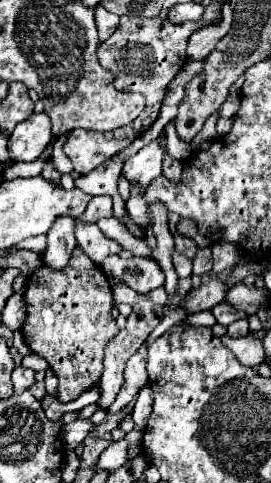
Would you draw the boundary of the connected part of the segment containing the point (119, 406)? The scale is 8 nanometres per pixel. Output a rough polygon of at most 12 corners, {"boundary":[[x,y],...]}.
{"boundary":[[144,343],[126,363],[124,385],[108,409],[120,413],[148,383]]}

